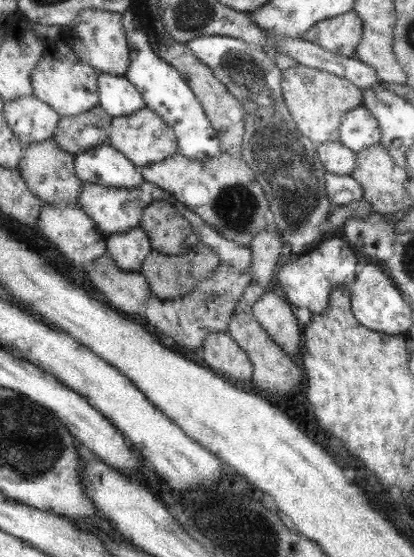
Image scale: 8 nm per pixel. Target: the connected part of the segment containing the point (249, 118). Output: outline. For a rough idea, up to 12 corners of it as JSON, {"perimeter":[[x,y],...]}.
{"perimeter":[[243,39],[186,45],[243,110],[242,158],[293,257],[334,204],[282,70]]}

